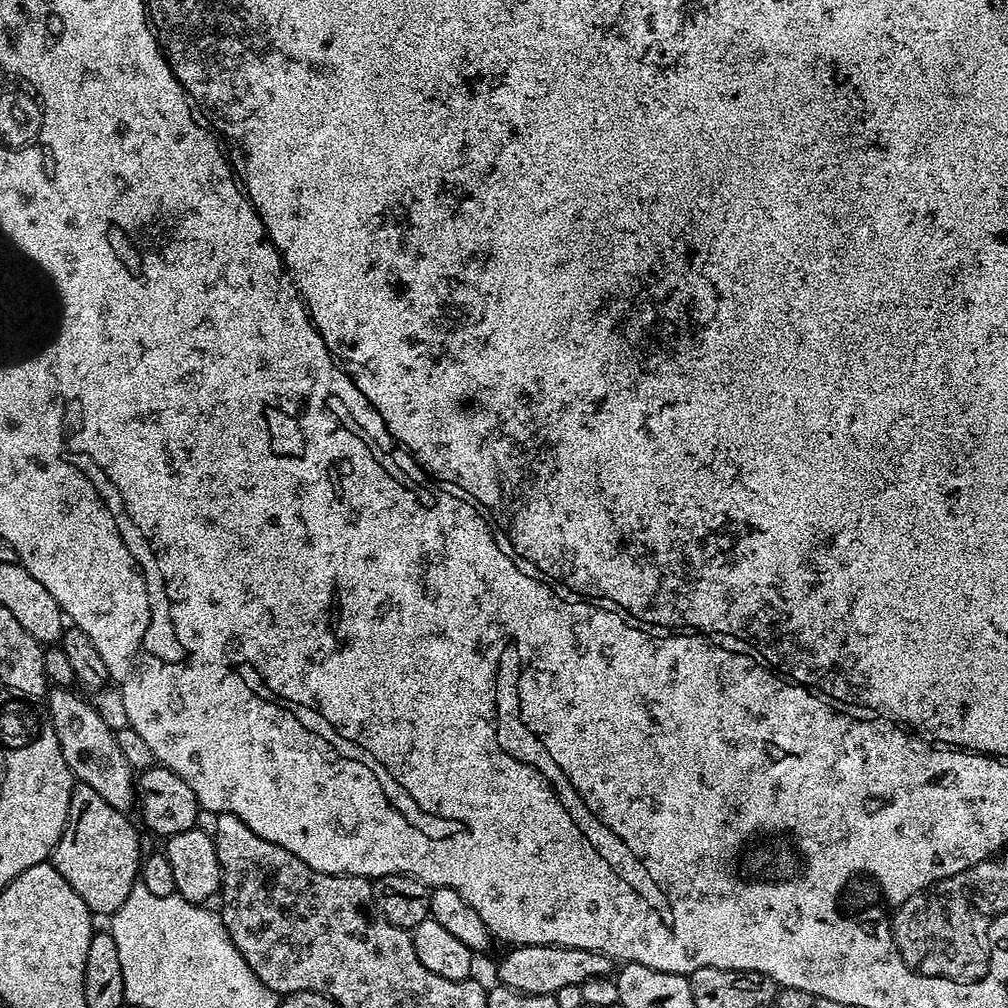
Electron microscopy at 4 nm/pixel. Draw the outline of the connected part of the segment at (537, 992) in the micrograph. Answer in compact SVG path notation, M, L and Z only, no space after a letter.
M522 944L508 950L496 972L503 987L524 992L528 996L551 996L562 990L562 986L580 986L586 982L586 978L612 976L614 961L611 956L594 950L559 948L553 944Z

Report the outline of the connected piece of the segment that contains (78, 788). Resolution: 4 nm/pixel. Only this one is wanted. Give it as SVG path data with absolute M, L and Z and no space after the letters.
M77 783L70 794L68 821L62 838L58 838L50 863L70 882L74 894L86 902L97 917L111 917L118 911L130 890L138 883L142 863L140 836L129 817L106 802L102 795L90 786Z

